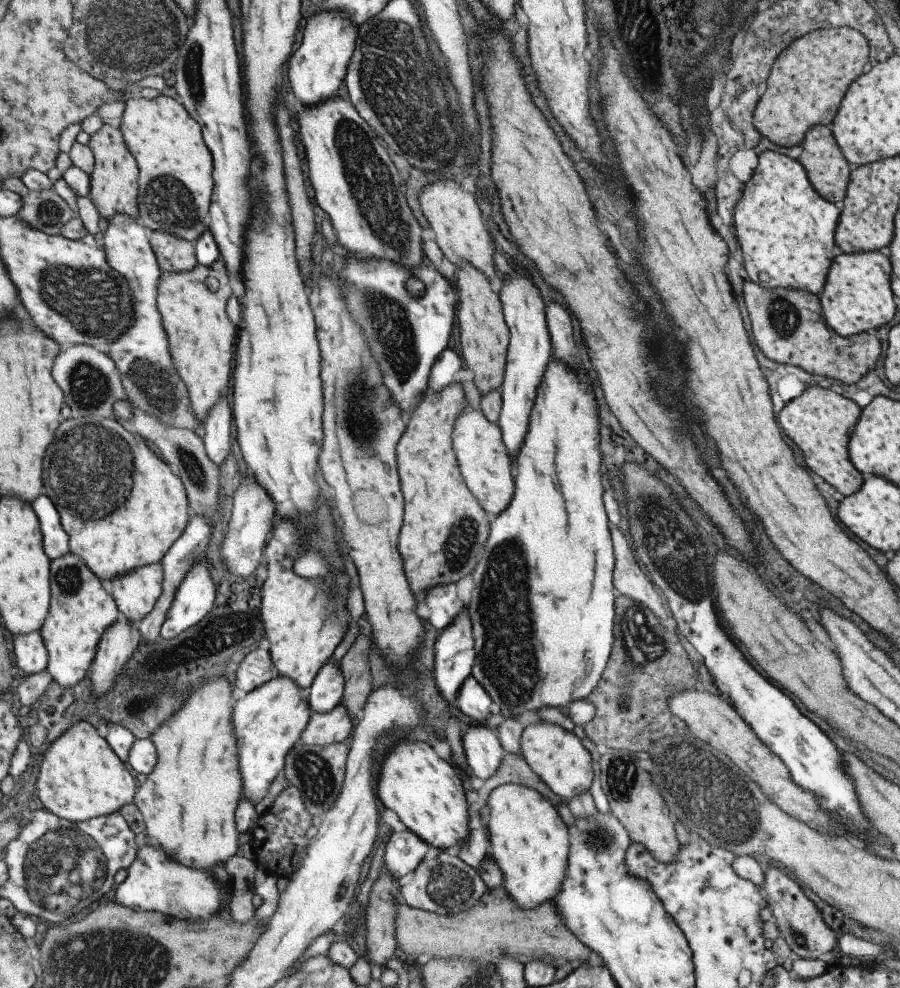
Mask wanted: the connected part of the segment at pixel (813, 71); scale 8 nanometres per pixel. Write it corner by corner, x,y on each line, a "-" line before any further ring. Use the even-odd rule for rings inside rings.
828,27
816,29
806,36
794,40
774,62
770,78
766,82
766,92
756,103
753,114
753,125
761,136
768,140
792,148
801,145
806,138
806,132
816,125
831,126
838,107
846,94
850,84
854,82
863,72
864,66
869,62
869,44
866,37
852,27

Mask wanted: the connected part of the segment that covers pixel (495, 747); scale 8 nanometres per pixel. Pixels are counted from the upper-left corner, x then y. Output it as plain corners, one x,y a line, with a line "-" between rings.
471,724
468,731
462,731
462,741
466,762
472,768
473,776
482,780
496,774
502,764
505,750
491,724

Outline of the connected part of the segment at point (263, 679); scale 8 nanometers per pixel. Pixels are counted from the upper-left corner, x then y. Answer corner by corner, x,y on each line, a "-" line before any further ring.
257,648
240,662
235,687
249,693
272,680
276,676
274,668
269,650

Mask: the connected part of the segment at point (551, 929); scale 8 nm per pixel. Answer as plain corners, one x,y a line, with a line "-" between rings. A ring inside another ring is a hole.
488,890
484,892
484,896
480,898
480,902
475,904
475,908
468,910
468,912
462,912
462,914
456,914
456,916
442,916
433,912
426,912
420,909
412,908
407,904
398,903
398,910
396,910
396,942
397,947
410,958
420,958
421,960
440,957
443,959
450,959
454,957
465,959
480,959
486,961
492,961
496,963
498,958
502,956
508,956
512,960
518,960
524,966
532,960
540,960
540,962
546,962
546,964
552,964
554,968
558,969
560,966
564,966
566,962
570,960
580,960
583,963
587,963
592,950
588,946
584,946
577,936
572,936
572,932
566,928
566,924
562,922
562,918
558,916
558,910
552,902
544,904
542,908
536,908
534,912
524,912
520,914
520,910
516,908
516,904
512,904
512,900
508,898
506,902
506,894
504,890
498,892
498,896
494,894
496,890

